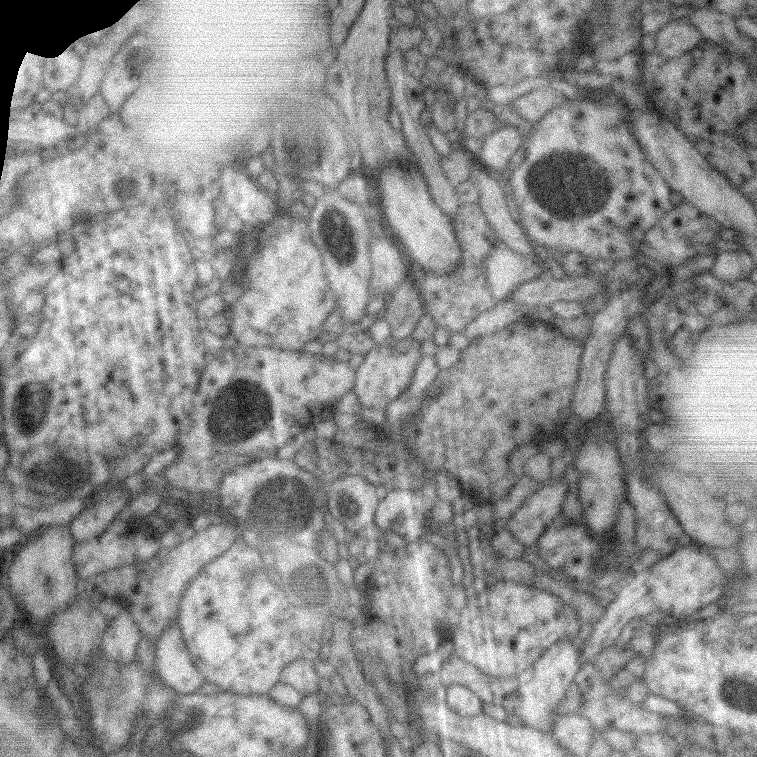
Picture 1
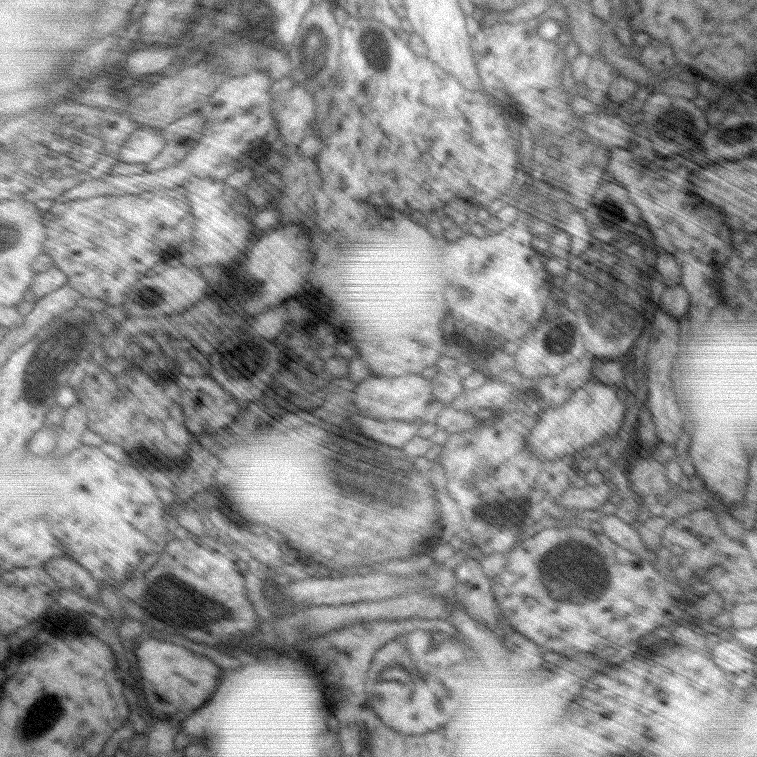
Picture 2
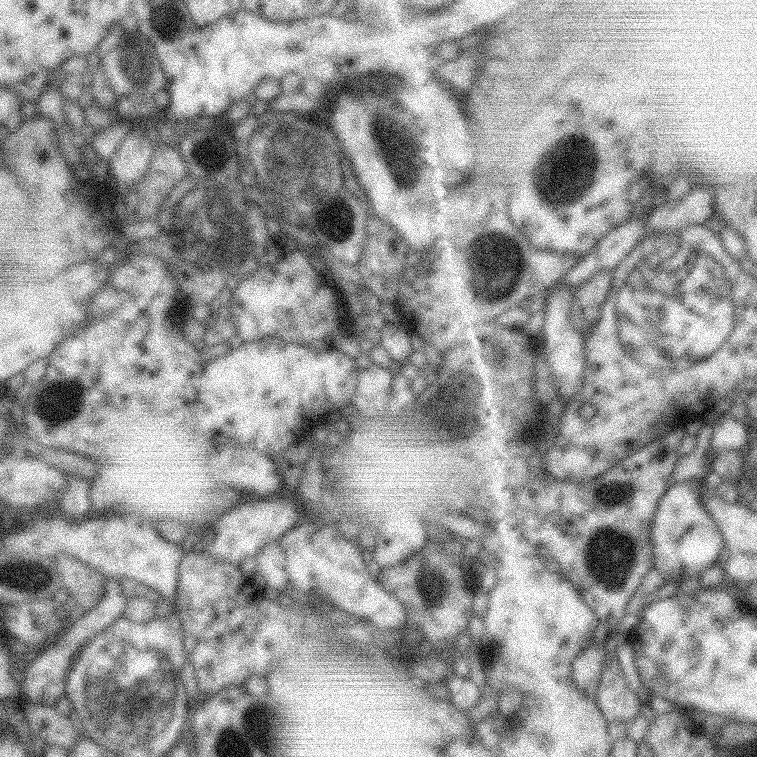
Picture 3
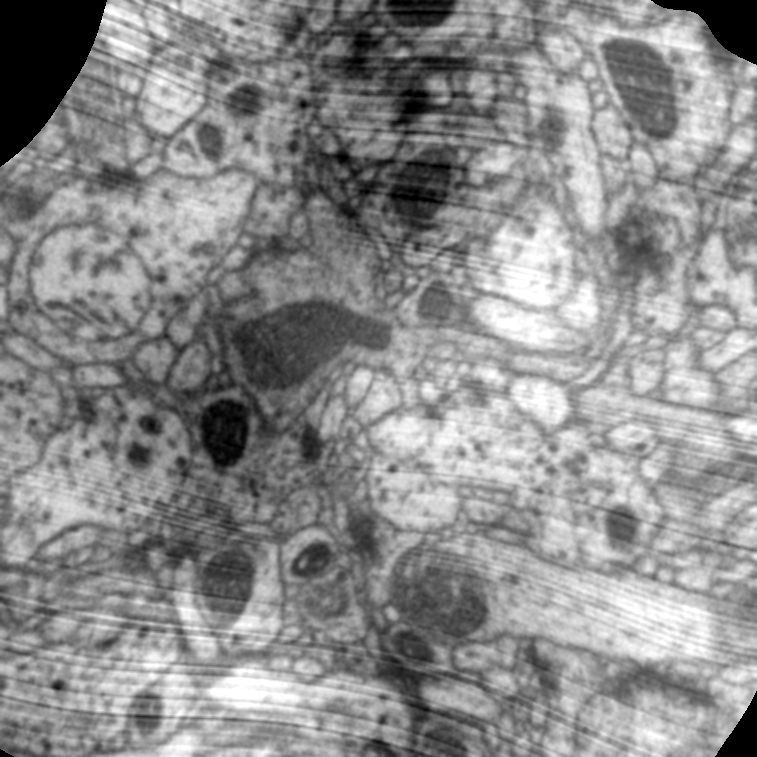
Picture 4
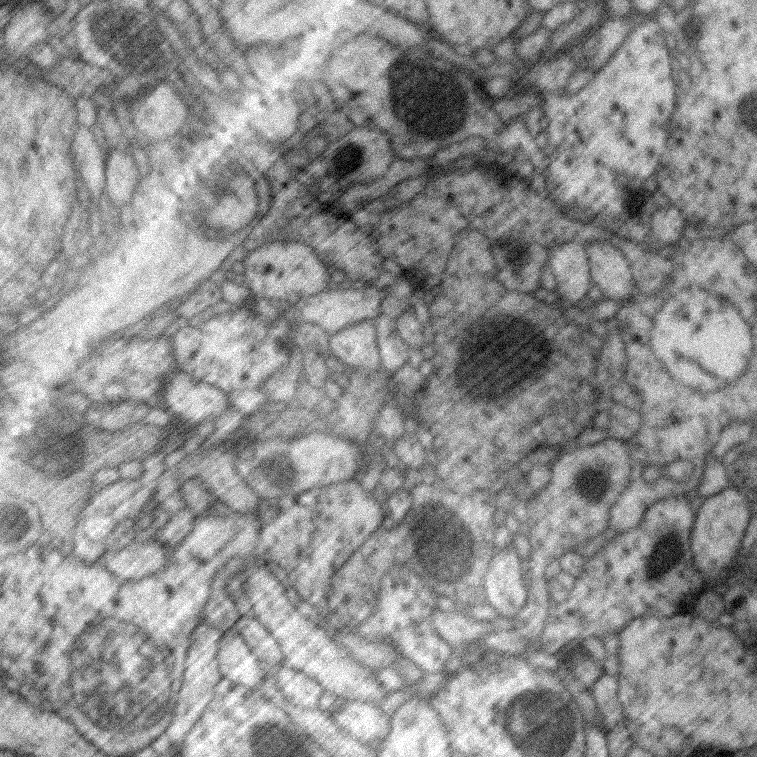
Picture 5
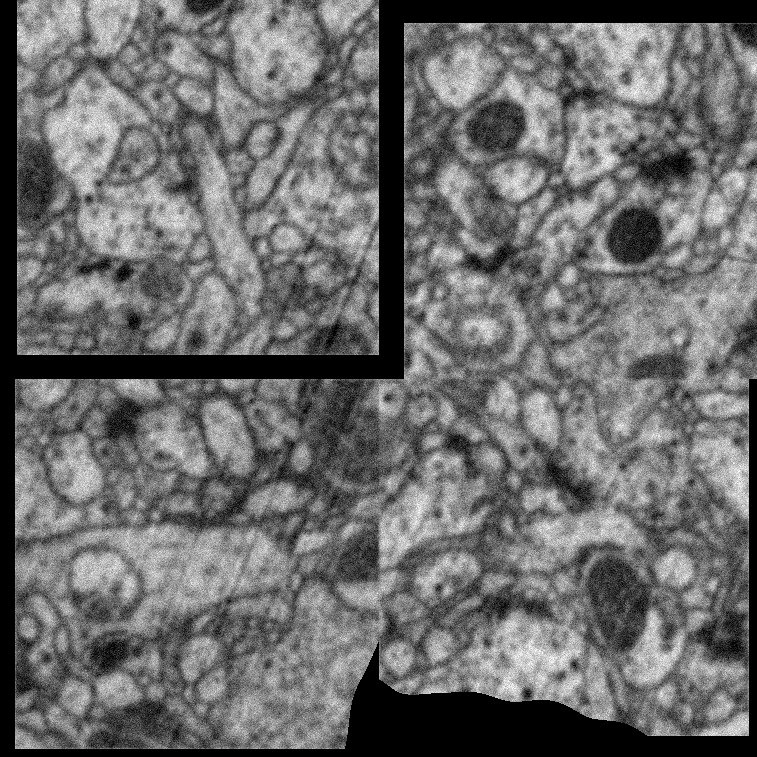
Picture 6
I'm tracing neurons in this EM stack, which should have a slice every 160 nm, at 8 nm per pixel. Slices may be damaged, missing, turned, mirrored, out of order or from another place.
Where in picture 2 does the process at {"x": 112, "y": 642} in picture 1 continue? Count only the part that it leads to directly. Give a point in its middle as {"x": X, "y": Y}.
{"x": 142, "y": 146}

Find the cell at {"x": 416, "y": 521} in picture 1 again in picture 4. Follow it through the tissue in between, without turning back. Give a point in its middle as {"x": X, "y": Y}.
{"x": 419, "y": 249}

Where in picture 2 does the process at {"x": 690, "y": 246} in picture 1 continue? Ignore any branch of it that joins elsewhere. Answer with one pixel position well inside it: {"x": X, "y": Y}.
{"x": 524, "y": 659}

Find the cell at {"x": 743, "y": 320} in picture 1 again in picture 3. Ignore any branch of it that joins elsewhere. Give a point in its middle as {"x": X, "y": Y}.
{"x": 756, "y": 349}

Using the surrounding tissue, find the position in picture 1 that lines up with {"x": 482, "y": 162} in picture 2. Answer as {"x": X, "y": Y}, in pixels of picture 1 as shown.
{"x": 147, "y": 265}

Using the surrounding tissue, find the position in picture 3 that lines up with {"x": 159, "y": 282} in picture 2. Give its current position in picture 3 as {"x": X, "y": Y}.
{"x": 282, "y": 586}

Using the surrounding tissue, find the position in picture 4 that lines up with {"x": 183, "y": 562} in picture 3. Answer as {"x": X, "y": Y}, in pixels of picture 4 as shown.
{"x": 662, "y": 331}

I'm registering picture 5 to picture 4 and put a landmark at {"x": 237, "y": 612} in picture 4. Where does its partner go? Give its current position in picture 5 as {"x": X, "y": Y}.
{"x": 390, "y": 85}

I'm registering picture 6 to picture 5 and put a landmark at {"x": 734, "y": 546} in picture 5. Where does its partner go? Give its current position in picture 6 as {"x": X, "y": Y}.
{"x": 524, "y": 138}

